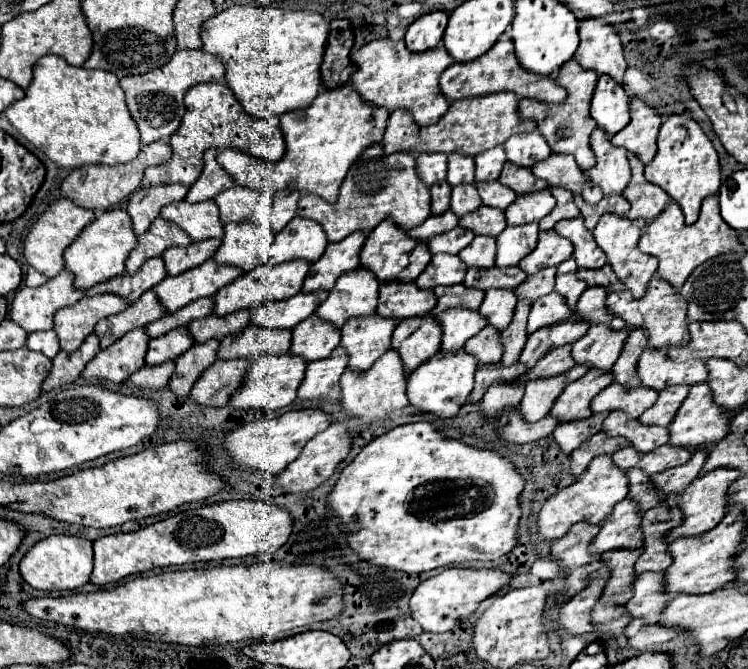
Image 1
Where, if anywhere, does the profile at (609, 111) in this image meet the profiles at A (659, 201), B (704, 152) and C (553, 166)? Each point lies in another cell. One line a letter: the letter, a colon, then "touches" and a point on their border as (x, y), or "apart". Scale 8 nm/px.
A: apart
B: apart
C: apart

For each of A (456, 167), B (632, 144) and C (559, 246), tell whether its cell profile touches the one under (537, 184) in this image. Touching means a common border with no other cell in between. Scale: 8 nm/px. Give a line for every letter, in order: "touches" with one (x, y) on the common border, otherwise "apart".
A: apart
B: apart
C: apart

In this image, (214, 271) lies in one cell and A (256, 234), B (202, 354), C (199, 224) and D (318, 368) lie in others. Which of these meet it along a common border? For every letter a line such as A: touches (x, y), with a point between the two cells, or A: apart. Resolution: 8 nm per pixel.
A: touches (228, 264)
B: apart
C: apart
D: apart

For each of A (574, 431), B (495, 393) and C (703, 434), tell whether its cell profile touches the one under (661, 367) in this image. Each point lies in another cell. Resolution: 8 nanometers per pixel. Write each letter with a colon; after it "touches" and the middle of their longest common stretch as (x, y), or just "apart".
A: apart
B: apart
C: touches (698, 382)

